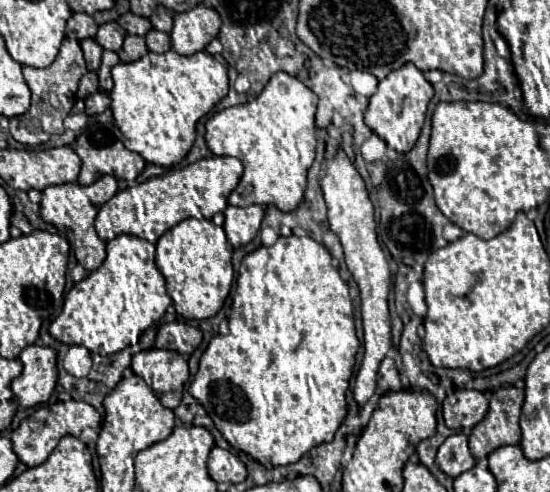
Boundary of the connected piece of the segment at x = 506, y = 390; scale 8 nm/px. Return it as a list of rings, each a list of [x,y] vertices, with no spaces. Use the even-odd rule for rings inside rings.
[[[501,386],[489,396],[489,412],[469,434],[469,450],[481,460],[499,446],[519,444],[519,416],[523,406],[523,390],[515,386]]]

